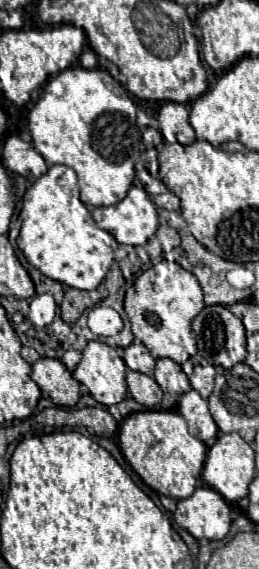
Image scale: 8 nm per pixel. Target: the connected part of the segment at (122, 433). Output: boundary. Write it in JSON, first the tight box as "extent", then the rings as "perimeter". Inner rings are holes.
{"extent":[119,410,207,500],"perimeter":[[[145,410],[129,414],[119,428],[119,446],[133,470],[155,492],[181,500],[189,498],[197,486],[207,456],[207,446],[187,430],[187,422],[177,412]]]}

